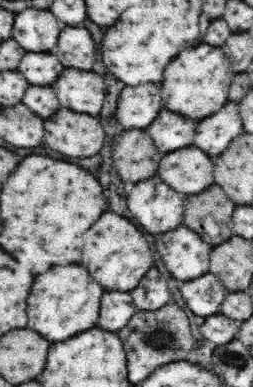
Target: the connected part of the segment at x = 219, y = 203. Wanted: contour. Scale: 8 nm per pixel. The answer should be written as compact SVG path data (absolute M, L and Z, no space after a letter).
M212 185L194 197L184 195L184 225L194 230L206 244L212 247L221 245L232 236L230 217L234 207L236 205L218 185Z

